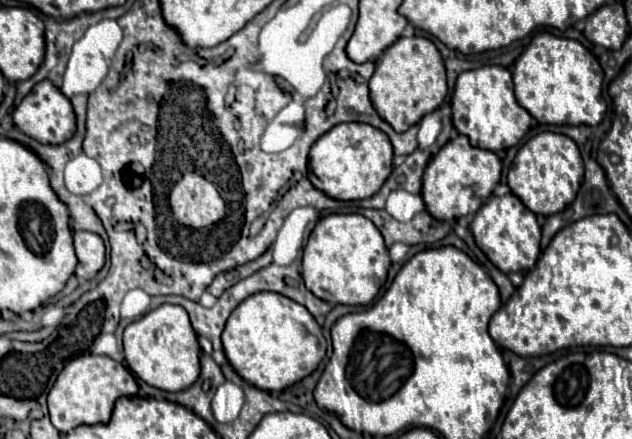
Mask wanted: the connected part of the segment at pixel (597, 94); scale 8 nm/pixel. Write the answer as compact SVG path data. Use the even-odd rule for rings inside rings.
M536 33L526 51L514 63L514 91L518 103L542 125L598 125L604 117L602 67L598 59L576 39Z

